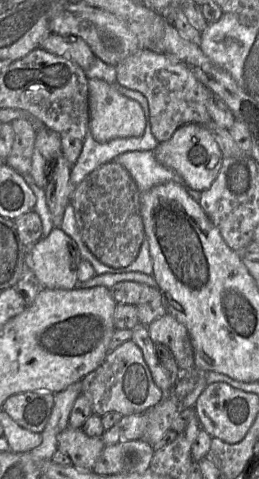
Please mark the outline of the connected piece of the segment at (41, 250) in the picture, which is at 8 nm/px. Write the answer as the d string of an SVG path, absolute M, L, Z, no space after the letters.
M53 228L49 235L27 249L25 265L33 271L42 287L70 290L78 282L77 267L81 259L74 241L61 229Z

